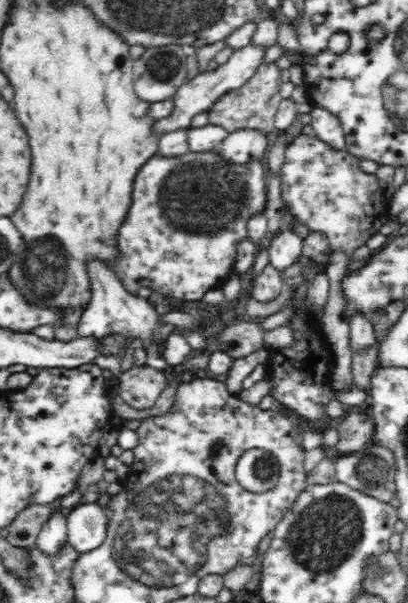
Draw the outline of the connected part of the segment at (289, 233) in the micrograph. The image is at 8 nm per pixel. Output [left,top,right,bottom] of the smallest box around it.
[268,226,303,272]

